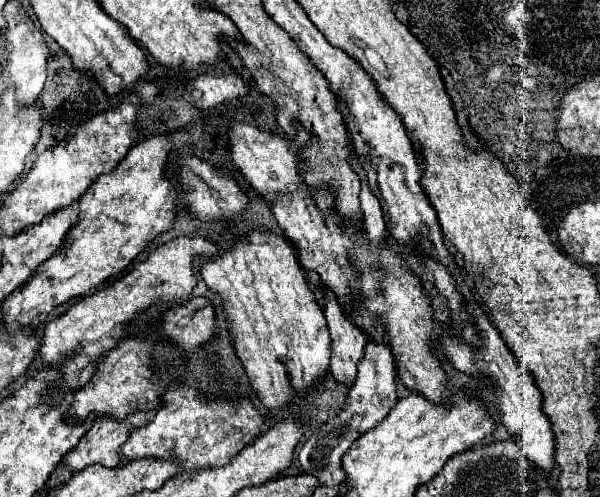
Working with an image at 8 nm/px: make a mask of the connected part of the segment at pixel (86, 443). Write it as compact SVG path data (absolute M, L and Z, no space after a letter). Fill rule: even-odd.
M96 418L96 422L92 424L92 428L78 442L78 446L74 450L70 450L62 458L62 464L70 472L84 470L84 468L88 468L92 464L102 464L106 468L116 468L120 464L120 448L126 442L128 434L130 434L130 426L122 426L122 422L110 422L110 418Z

